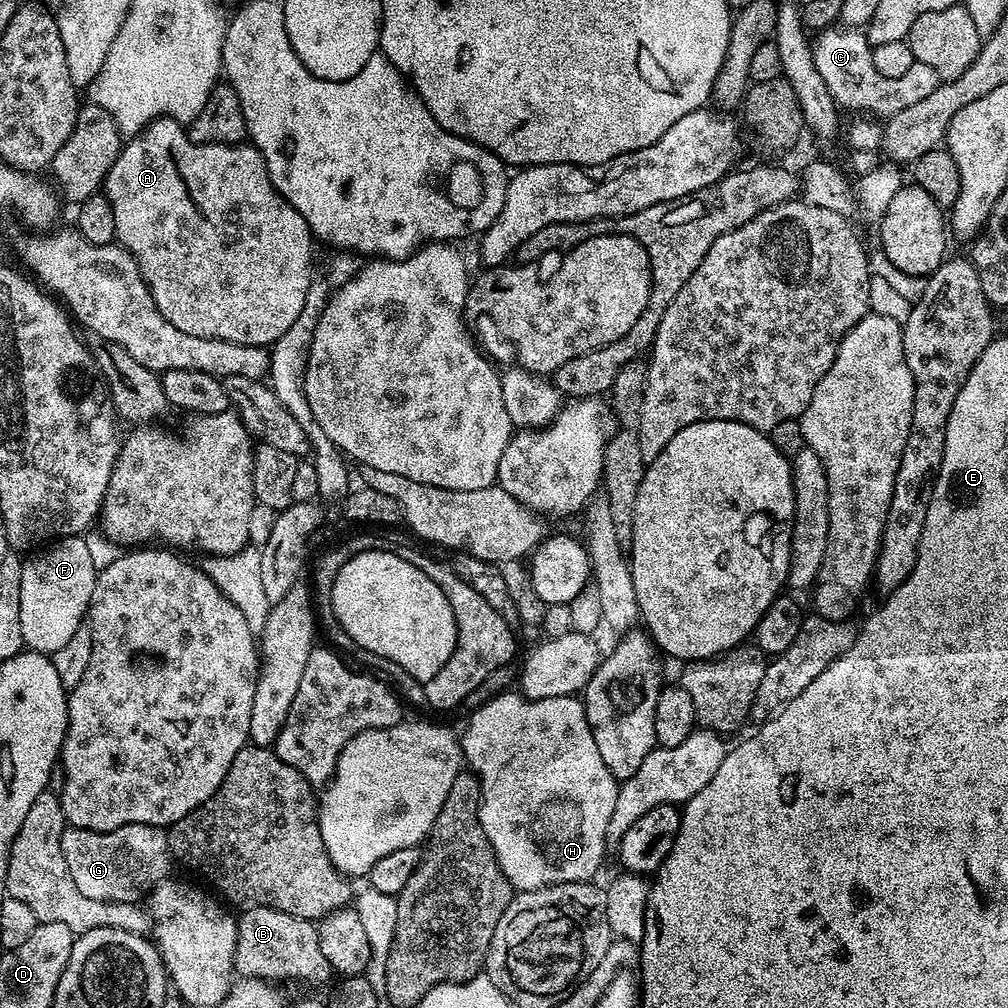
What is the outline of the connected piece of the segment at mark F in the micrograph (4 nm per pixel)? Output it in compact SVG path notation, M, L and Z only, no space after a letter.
M81 535L64 536L29 556L21 563L22 582L19 583L19 614L25 645L31 651L51 656L83 627L98 569Z

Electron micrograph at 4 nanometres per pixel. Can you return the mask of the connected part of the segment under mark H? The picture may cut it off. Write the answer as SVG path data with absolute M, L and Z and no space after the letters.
M519 691L504 692L493 700L488 700L468 720L464 728L464 736L459 737L462 760L471 771L476 773L480 781L480 825L486 834L490 846L496 855L498 866L502 874L512 883L516 892L529 892L545 888L551 884L565 884L566 882L588 882L600 868L604 860L604 848L608 838L610 816L614 814L614 802L618 802L620 784L606 770L606 762L602 762L602 754L598 754L598 745L594 743L594 734L590 730L590 722L584 713L584 705L575 695L555 696L541 700L529 700Z

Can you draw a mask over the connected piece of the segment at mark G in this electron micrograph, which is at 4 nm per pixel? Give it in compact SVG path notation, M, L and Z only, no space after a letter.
M131 824L113 832L68 826L62 834L62 854L66 857L66 866L70 866L74 886L78 886L86 898L106 902L140 904L169 879L171 872L168 871L174 867L167 831L155 824Z

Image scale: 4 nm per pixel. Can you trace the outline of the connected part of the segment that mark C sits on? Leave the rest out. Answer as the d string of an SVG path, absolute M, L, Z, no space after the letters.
M842 26L825 28L815 35L812 53L818 74L822 75L837 105L844 110L853 108L856 114L871 114L876 118L893 116L898 114L898 110L906 110L906 106L914 106L914 102L926 98L926 94L930 94L930 90L934 90L938 83L934 70L918 63L910 66L902 78L884 77L874 67L872 45L861 29L846 29Z

